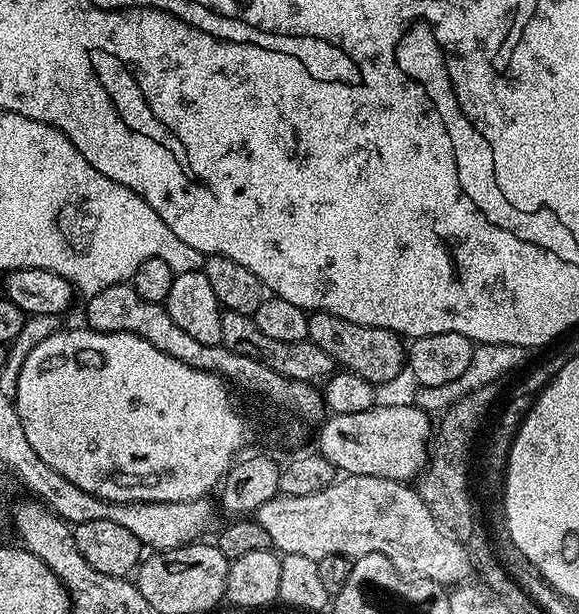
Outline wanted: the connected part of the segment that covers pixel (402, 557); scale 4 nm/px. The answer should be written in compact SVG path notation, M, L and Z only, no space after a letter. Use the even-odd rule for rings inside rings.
M349 474L340 477L329 488L313 492L309 496L277 496L261 504L261 508L255 510L253 517L261 524L261 528L265 528L265 532L269 532L271 545L280 555L296 554L318 560L321 556L344 554L354 560L366 554L380 554L389 559L402 574L409 574L413 578L428 578L444 588L466 583L467 573L471 574L473 570L471 556L464 543L444 531L431 514L431 507L423 502L418 489L377 476Z

